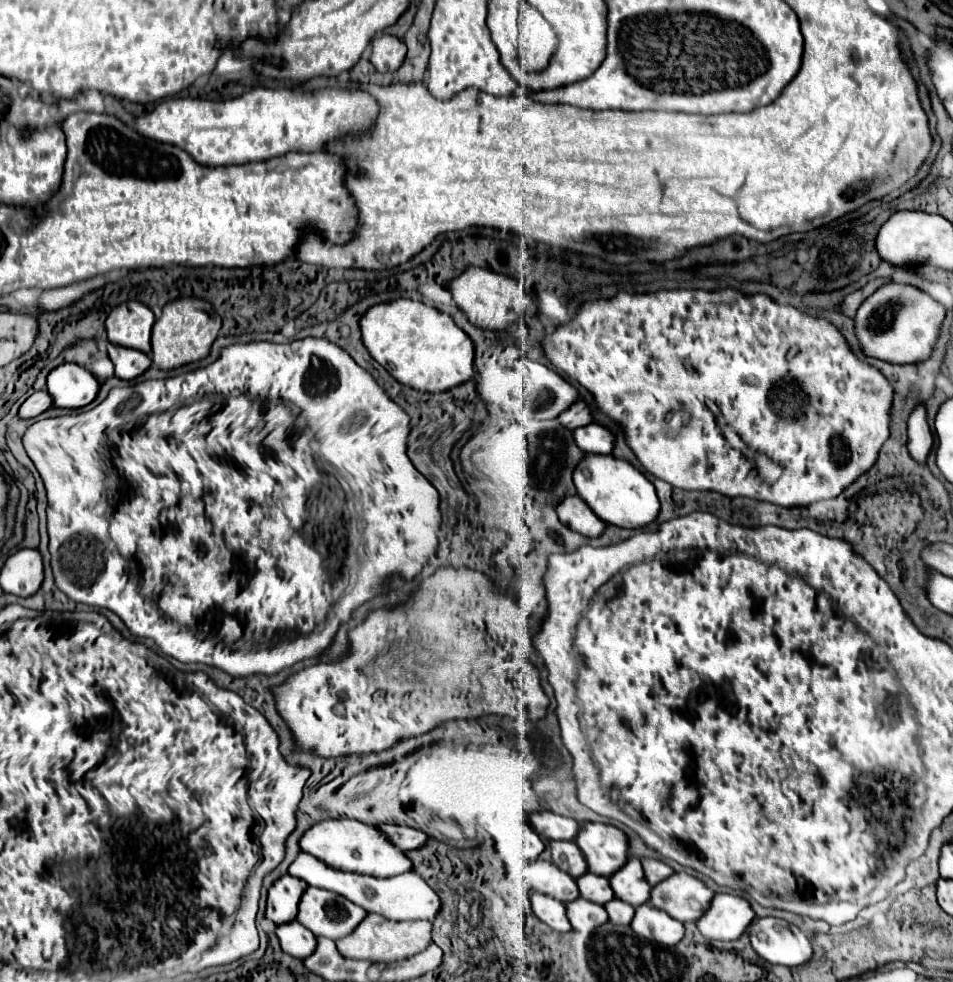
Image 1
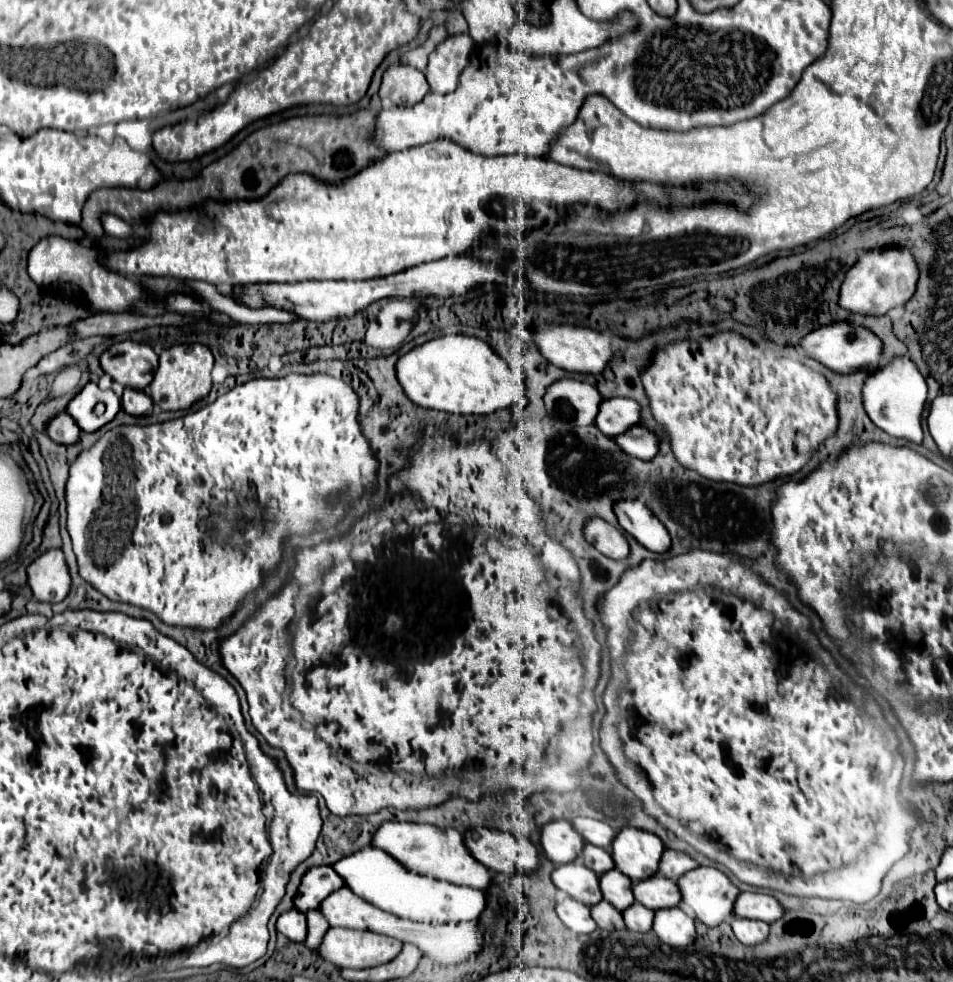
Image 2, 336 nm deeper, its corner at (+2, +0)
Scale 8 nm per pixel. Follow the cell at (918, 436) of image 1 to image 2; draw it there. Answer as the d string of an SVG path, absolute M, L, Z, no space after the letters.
M903 356L893 358L889 364L877 368L863 382L863 408L871 422L895 438L921 444L921 414L927 402L927 382L917 366Z

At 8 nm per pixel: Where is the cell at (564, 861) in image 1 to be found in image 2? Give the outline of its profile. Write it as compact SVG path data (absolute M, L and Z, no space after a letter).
M587 844L585 850L583 850L583 858L585 858L585 866L591 868L591 870L595 870L599 876L605 874L605 872L609 872L615 866L611 854L607 850L599 848L599 846Z

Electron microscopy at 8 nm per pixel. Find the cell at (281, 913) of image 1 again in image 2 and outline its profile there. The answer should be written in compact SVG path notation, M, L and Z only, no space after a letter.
M317 866L305 872L295 896L295 908L301 912L319 908L319 904L335 890L343 888L345 880L333 870L333 866Z

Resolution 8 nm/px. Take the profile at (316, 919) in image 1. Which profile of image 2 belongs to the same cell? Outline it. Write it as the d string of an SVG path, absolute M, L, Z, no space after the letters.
M343 886L341 890L327 896L327 900L323 900L323 904L321 904L321 912L325 914L325 918L329 920L331 926L371 930L371 932L377 932L377 934L397 938L401 942L411 942L417 948L421 948L421 952L425 956L429 956L433 960L433 964L439 964L439 966L453 966L453 964L467 962L469 958L475 958L487 944L485 932L481 930L479 920L459 922L459 924L423 924L423 922L399 918L399 916L389 914L389 912L369 904L367 900L355 896L351 892L351 888L347 888L347 886Z

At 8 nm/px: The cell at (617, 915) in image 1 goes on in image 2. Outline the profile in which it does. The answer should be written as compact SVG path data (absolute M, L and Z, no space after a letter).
M635 902L633 906L629 906L623 912L625 924L633 932L651 932L653 930L653 916L655 916L655 912L649 910L649 908L645 908L639 902Z

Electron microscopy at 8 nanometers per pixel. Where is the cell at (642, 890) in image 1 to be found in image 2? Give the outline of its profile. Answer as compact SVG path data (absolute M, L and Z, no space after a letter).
M655 874L647 880L637 882L633 886L633 894L635 894L637 902L641 902L643 906L647 906L651 910L679 906L679 902L681 902L681 892L679 892L677 882L667 880L661 874Z

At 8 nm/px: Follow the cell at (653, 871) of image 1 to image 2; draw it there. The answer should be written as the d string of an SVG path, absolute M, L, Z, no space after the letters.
M665 850L661 864L659 864L659 872L671 880L679 880L683 874L687 874L687 870L695 870L699 864L685 852L677 852L677 850Z

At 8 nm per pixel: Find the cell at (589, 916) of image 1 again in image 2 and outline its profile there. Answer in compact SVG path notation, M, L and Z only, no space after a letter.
M601 900L599 904L591 906L591 916L593 916L595 922L599 924L599 928L603 928L603 930L625 928L623 914L621 914L617 908L613 908L607 900Z

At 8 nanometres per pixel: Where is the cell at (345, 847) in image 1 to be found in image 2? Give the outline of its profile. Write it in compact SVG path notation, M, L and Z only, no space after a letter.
M385 822L377 830L373 846L389 852L393 858L397 858L411 872L431 876L431 878L439 878L439 880L447 880L451 884L485 890L491 884L491 878L493 878L491 870L487 866L475 862L471 852L467 852L467 846L463 844L463 834L453 830L453 828L441 830L437 826L431 826L431 824Z

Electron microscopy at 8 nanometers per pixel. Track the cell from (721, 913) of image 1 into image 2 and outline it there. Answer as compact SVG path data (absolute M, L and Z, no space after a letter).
M741 892L737 902L735 902L735 910L737 916L743 918L755 918L755 920L763 920L767 924L783 918L785 908L769 894L761 894L761 892Z

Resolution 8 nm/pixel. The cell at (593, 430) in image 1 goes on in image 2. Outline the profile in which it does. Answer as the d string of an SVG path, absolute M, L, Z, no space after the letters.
M633 426L631 430L627 430L625 434L617 436L615 442L621 446L623 452L627 452L629 456L633 458L639 458L639 460L651 460L657 456L659 452L659 442L661 438L647 430L645 426Z

